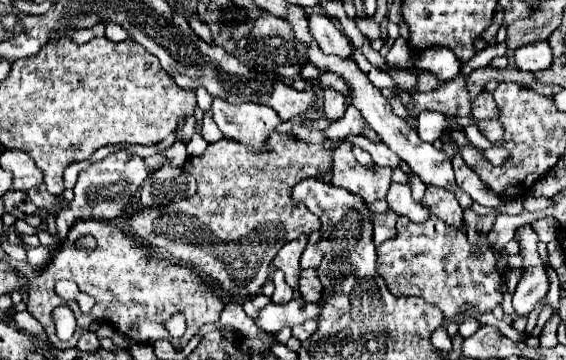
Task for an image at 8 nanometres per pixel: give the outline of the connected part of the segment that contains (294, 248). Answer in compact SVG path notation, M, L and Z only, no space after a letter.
M302 234L296 240L292 240L286 246L282 246L282 250L272 260L274 268L278 268L278 270L284 272L286 282L294 290L298 290L298 272L300 272L300 264L298 262L300 262L300 256L302 256L302 250L306 248L306 244L308 244L308 236Z

